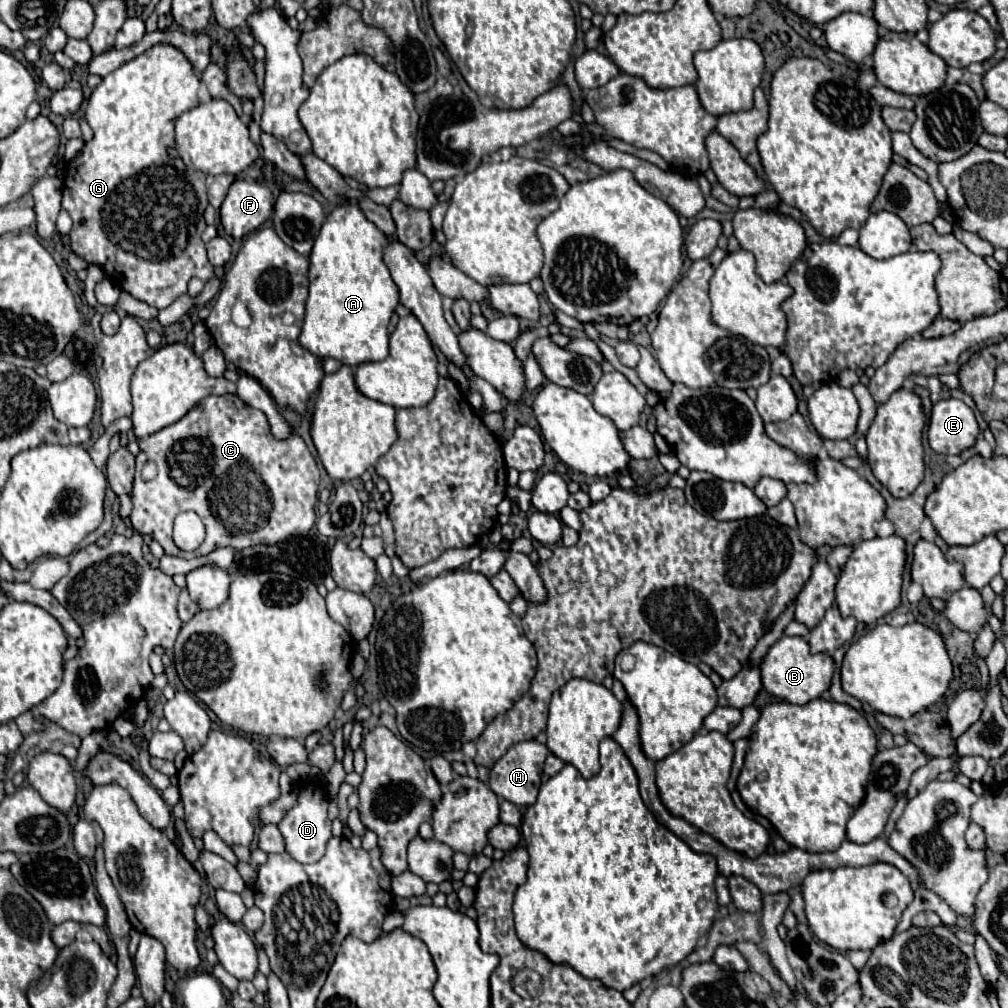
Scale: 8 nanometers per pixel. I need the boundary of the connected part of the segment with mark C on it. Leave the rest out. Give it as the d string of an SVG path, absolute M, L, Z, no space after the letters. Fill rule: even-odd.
M208 395L180 421L164 427L148 439L140 439L138 443L140 453L136 455L136 475L130 491L134 505L130 523L140 535L148 535L158 541L166 555L192 559L198 555L208 555L218 547L246 549L254 545L274 545L294 535L306 535L316 521L314 505L318 499L320 473L306 443L296 433L290 433L286 439L276 439L268 417L262 411L248 407L236 395ZM146 461L154 461L158 467L158 475L150 481L142 481L140 477ZM182 511L198 513L206 527L204 543L192 553L180 551L172 541L172 523Z

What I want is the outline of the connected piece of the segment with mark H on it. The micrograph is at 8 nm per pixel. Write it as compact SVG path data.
M522 741L522 743L512 745L506 751L506 755L502 755L496 761L496 765L492 767L490 781L488 781L490 789L498 797L502 797L502 799L506 799L506 801L510 801L510 803L514 803L518 807L532 805L536 801L536 797L538 797L540 777L542 777L542 769L544 769L546 755L548 755L548 747L546 745L540 745L538 741Z

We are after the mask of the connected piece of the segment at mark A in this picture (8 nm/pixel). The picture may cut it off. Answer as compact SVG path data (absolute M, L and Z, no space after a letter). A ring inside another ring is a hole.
M338 205L322 225L310 253L310 295L306 299L306 317L300 345L316 357L332 357L344 365L356 367L366 361L382 361L388 355L388 321L398 305L398 287L382 261L382 249L388 243L386 235L370 223L354 205Z

